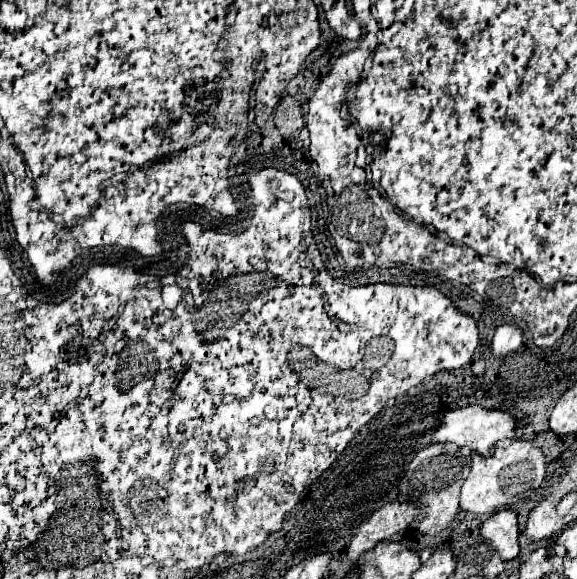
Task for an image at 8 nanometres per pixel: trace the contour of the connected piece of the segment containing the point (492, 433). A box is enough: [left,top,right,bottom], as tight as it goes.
[433,406,517,454]

